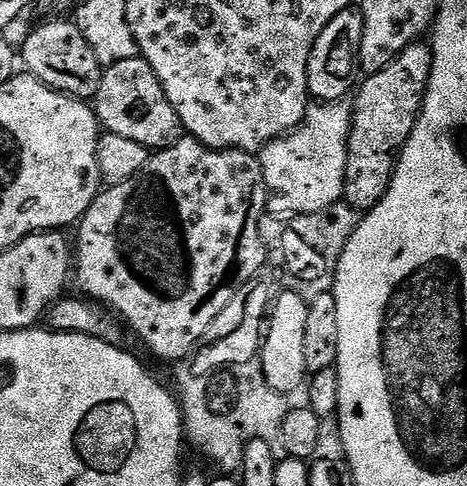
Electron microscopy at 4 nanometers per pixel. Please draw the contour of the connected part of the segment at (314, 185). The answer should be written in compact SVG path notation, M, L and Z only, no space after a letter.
M349 99L318 102L307 108L305 118L294 131L261 149L268 208L275 217L316 214L343 199L353 121L354 106Z

